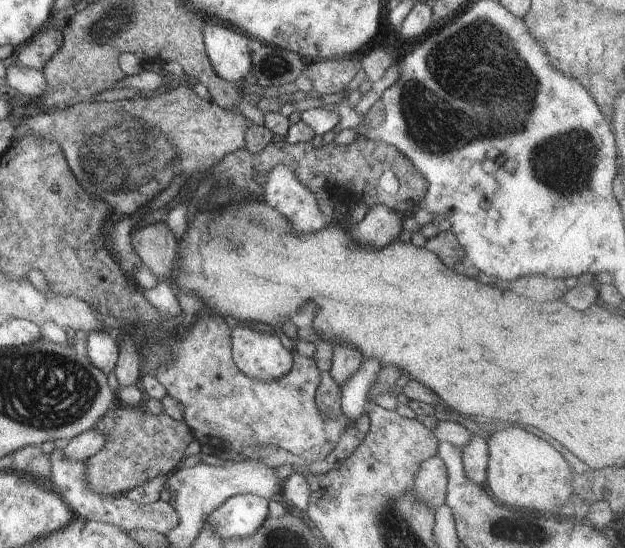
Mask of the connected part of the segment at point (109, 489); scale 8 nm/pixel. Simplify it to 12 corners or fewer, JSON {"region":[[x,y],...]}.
{"region":[[113,405],[86,482],[125,494],[181,466],[185,422]]}

